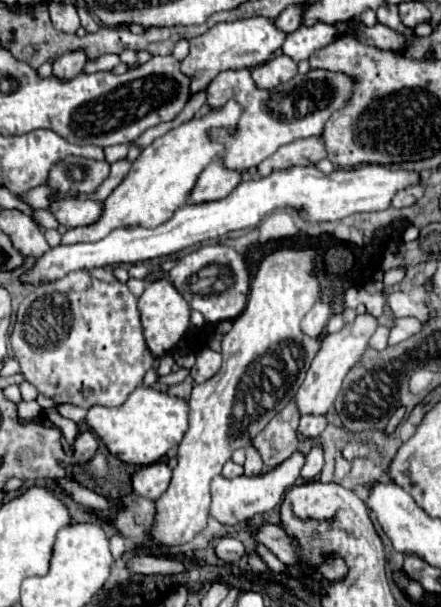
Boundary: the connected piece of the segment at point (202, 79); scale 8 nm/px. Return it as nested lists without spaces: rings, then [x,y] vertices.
[[[252,17],[252,19],[240,19],[232,23],[218,23],[210,27],[204,35],[198,35],[190,41],[190,55],[182,61],[182,71],[192,79],[190,91],[196,93],[200,89],[206,89],[210,81],[226,69],[250,69],[256,65],[266,63],[284,43],[288,33],[284,33],[274,19],[268,17]]]

